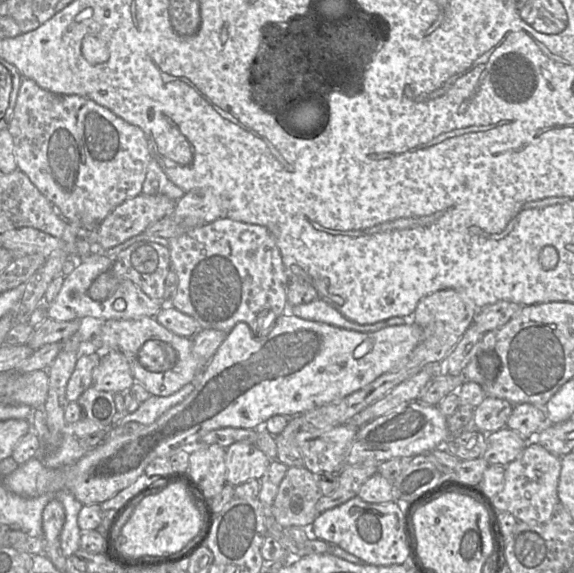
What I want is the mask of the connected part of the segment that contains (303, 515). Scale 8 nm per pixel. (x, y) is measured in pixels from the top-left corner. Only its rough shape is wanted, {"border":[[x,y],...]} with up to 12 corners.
{"border":[[289,467],[272,513],[283,528],[312,525],[323,494],[315,474]]}

